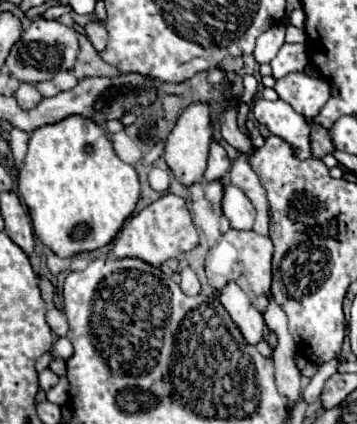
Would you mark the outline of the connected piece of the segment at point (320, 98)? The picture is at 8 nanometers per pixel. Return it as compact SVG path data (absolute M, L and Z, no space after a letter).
M290 73L288 77L276 81L274 89L280 99L292 105L300 115L318 115L330 99L328 83L304 73Z

